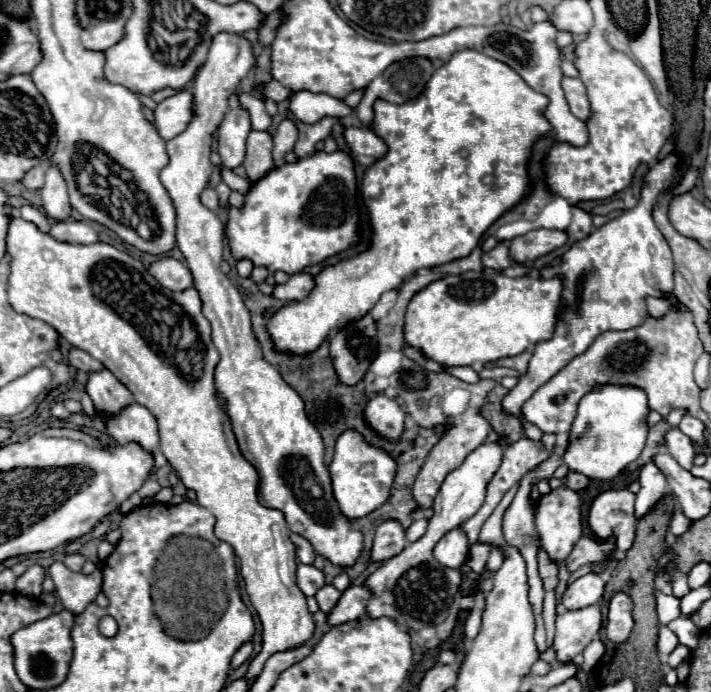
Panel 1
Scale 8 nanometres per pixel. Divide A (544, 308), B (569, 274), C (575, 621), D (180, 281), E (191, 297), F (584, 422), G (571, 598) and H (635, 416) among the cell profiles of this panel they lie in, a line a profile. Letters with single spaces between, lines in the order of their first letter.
A
B
C
D
E
F H
G

